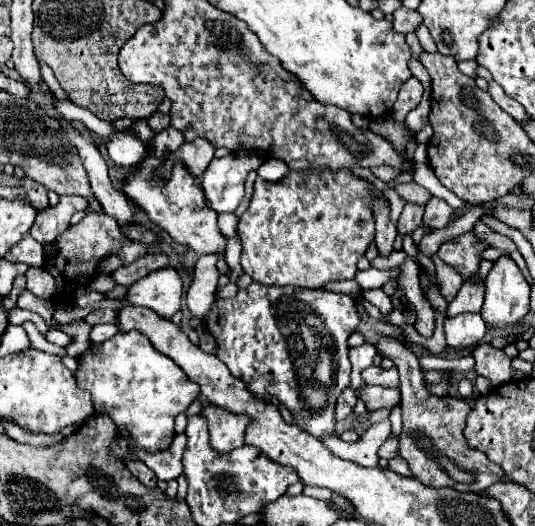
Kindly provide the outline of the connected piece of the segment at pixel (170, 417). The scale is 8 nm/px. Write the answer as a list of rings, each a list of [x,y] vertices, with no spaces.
[[[118,332],[118,336],[102,342],[102,344],[90,344],[90,348],[78,356],[78,368],[74,372],[76,386],[80,390],[86,390],[94,404],[96,416],[108,416],[118,432],[128,432],[128,448],[136,452],[138,448],[154,454],[160,450],[166,450],[172,442],[174,434],[174,418],[178,412],[184,412],[194,398],[200,396],[198,384],[188,380],[184,370],[170,360],[164,354],[158,354],[156,348],[150,344],[150,340],[136,332]]]

